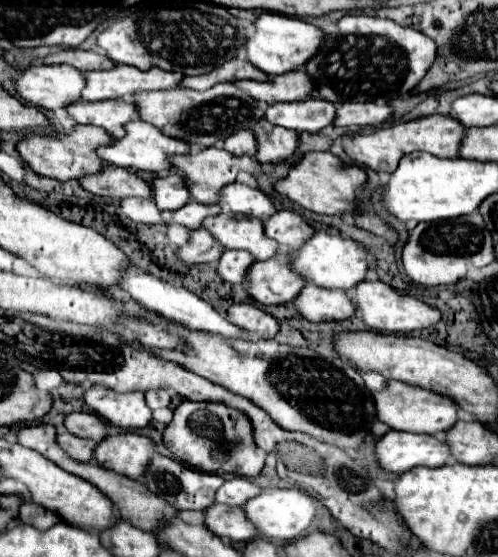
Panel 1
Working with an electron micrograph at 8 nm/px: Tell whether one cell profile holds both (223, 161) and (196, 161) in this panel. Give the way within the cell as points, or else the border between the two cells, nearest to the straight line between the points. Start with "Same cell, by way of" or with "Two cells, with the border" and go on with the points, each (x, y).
Same cell, by way of (198, 159)

